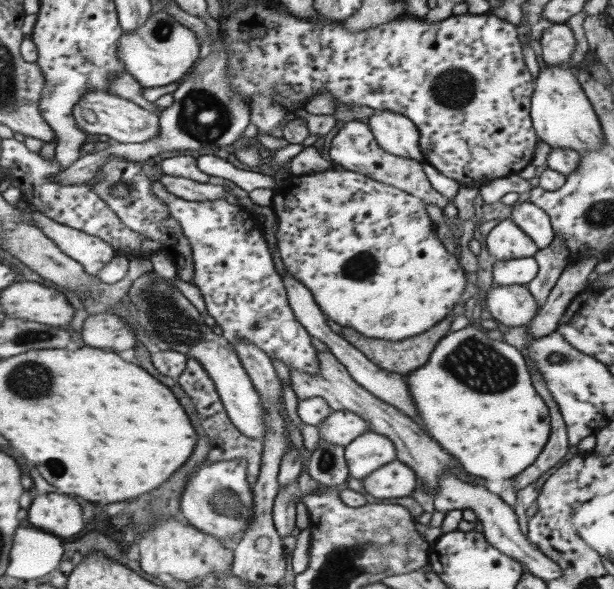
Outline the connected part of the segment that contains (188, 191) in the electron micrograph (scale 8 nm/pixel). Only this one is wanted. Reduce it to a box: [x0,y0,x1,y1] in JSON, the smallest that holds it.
[157,172,228,201]

